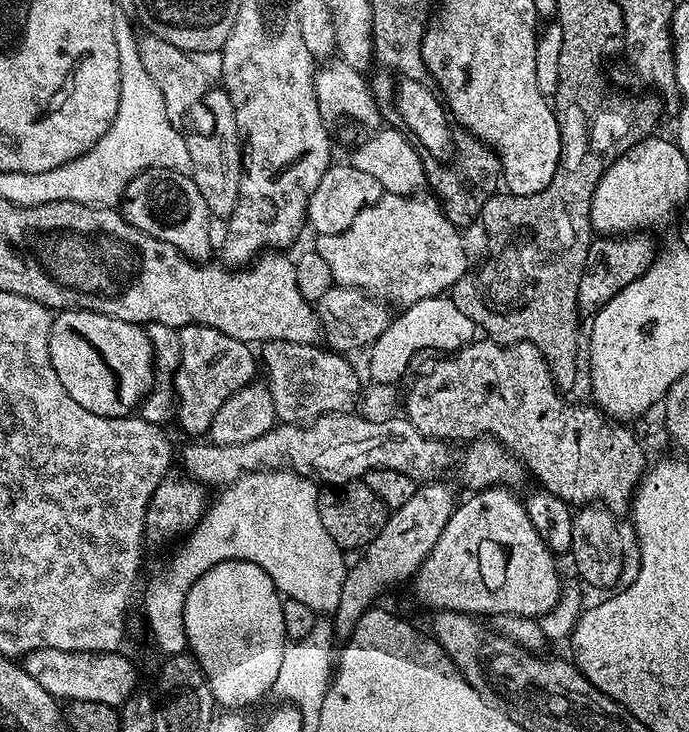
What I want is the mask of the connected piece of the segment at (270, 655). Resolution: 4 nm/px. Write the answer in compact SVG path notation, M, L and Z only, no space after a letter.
M223 560L208 570L186 594L184 610L185 638L191 655L200 663L213 701L224 710L244 710L247 704L256 704L276 687L278 670L286 637L282 626L282 595L265 570L250 561Z

